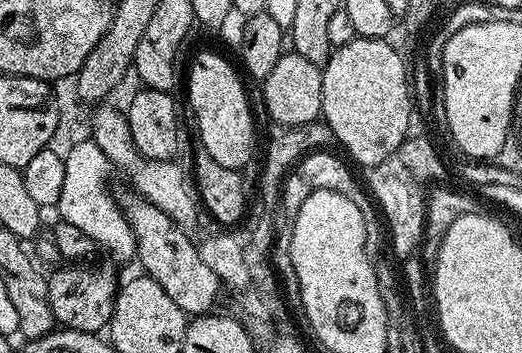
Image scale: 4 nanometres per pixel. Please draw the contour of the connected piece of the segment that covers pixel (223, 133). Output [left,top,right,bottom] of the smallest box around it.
[190,53,254,170]

